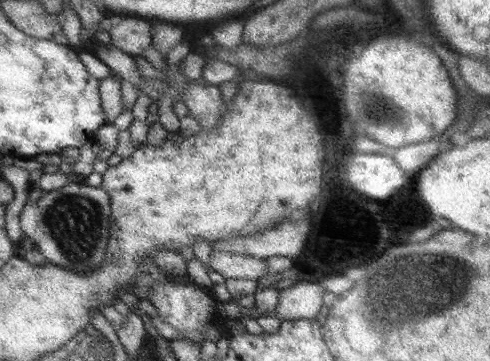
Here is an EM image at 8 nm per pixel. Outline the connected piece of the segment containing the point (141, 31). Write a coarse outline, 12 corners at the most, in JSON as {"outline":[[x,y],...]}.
{"outline":[[121,16],[108,32],[130,55],[152,46],[151,22]]}

